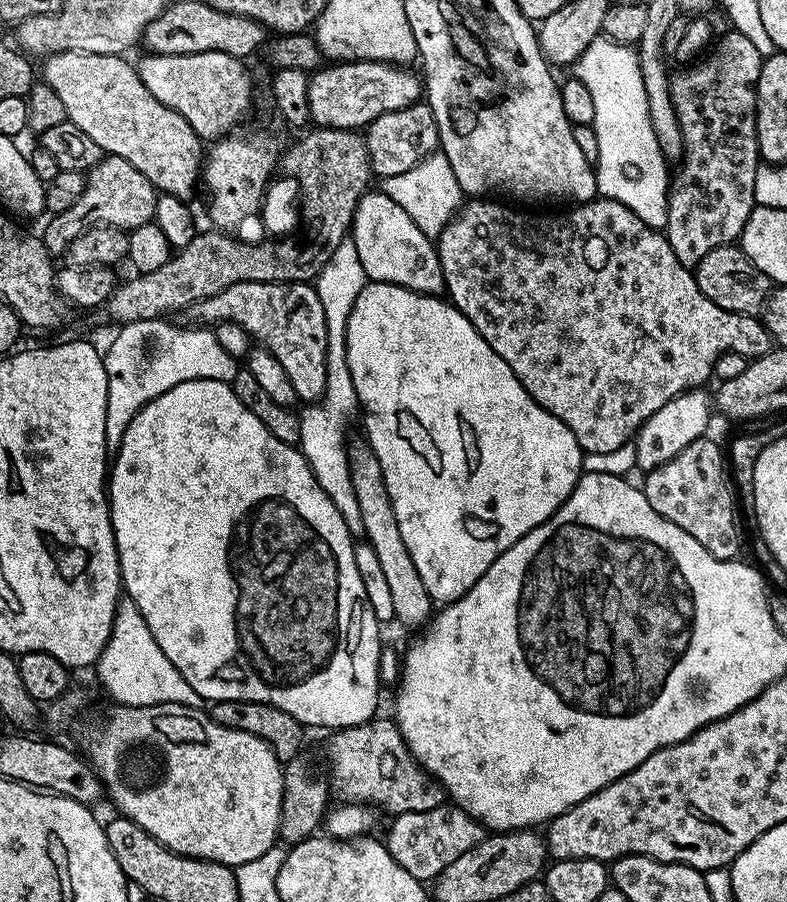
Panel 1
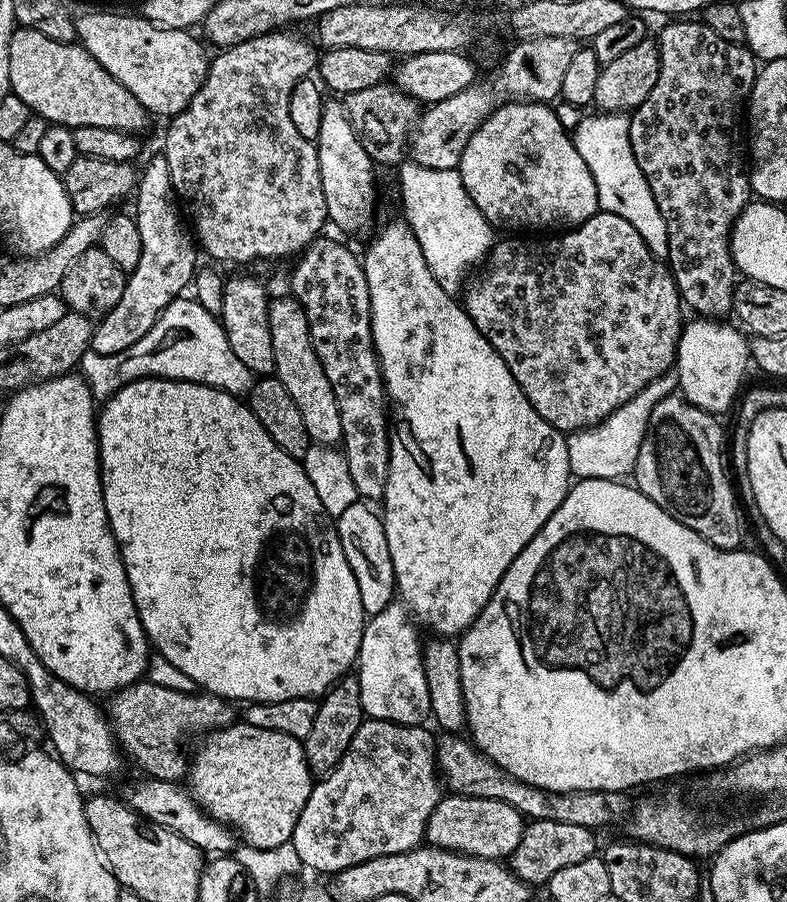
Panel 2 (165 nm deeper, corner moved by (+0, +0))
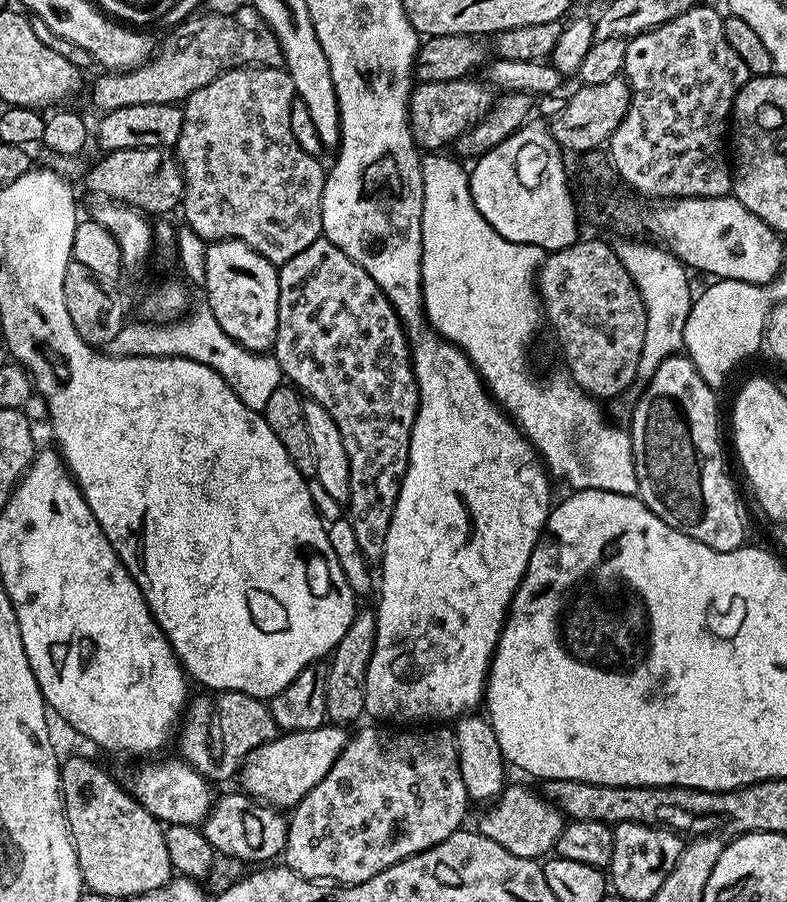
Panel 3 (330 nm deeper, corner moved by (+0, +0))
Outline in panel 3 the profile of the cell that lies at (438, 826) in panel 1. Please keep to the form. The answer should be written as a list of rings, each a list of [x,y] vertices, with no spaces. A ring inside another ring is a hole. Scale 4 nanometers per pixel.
[[[509,783],[499,797],[485,808],[488,809],[480,816],[478,830],[486,838],[498,842],[498,846],[506,846],[510,854],[518,854],[518,858],[540,860],[547,857],[566,823],[564,813],[558,811],[556,805],[545,800],[539,791],[532,789],[531,792],[520,784]]]

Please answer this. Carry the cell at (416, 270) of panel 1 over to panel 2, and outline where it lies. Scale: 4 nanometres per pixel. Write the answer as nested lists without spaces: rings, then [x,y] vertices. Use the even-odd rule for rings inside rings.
[[[325,103],[320,136],[314,141],[318,154],[318,170],[322,178],[322,194],[326,198],[328,220],[344,232],[364,232],[376,216],[376,172],[372,155],[364,148],[352,128],[343,103]]]

